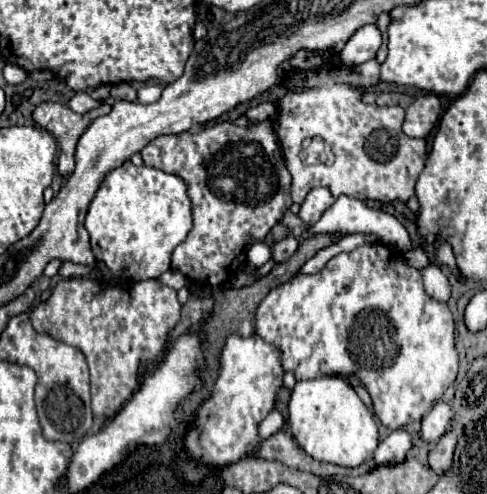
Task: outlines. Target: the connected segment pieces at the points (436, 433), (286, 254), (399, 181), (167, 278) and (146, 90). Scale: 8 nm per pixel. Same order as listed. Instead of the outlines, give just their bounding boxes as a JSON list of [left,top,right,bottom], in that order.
[[420,402,454,442],[272,236,298,262],[278,54,426,204],[158,270,186,290],[138,84,162,104]]

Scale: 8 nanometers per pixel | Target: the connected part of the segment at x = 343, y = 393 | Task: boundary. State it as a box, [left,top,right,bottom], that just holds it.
[288,378,378,466]

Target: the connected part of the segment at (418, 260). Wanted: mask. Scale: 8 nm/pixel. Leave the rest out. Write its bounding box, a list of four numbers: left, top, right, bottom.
[402,248,430,270]

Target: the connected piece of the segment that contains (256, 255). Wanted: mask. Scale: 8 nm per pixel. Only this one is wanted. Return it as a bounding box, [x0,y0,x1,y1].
[248,242,270,266]

